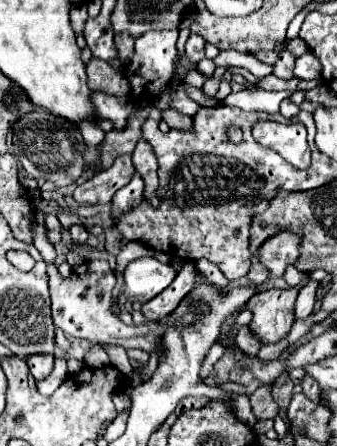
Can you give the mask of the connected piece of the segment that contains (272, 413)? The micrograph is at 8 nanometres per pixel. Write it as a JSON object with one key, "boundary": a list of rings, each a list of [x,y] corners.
{"boundary":[[[261,385],[249,399],[251,399],[253,413],[257,415],[257,419],[273,419],[273,417],[277,417],[277,403],[271,397],[267,385]]]}

